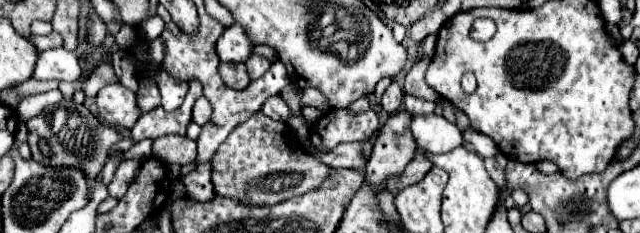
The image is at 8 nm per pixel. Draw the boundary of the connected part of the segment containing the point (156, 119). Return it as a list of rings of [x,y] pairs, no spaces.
[[[191,79],[189,81],[189,93],[183,101],[183,107],[175,111],[165,111],[163,107],[157,107],[155,111],[149,111],[139,117],[139,121],[131,129],[131,139],[141,141],[141,139],[157,139],[167,133],[179,133],[185,135],[185,127],[191,121],[191,109],[193,103],[203,95],[203,87],[199,81]]]

